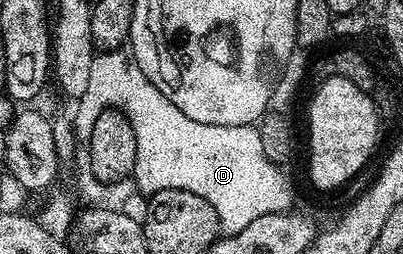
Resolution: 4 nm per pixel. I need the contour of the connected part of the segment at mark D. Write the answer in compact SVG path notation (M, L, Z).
M101 51L94 56L91 63L91 80L87 83L87 91L79 99L78 105L81 105L77 109L78 115L86 117L86 119L103 115L105 109L118 109L120 113L127 115L127 119L135 131L135 137L141 137L141 141L161 141L161 157L169 157L169 161L177 161L177 177L173 177L173 181L177 181L177 189L191 191L203 199L207 199L207 203L211 203L211 207L215 207L215 215L219 215L222 234L238 233L243 231L243 227L247 227L247 223L251 223L251 219L259 219L259 215L267 215L268 213L284 213L292 206L289 204L293 201L293 193L289 190L289 185L285 182L284 175L280 173L282 170L279 168L279 165L269 159L266 152L263 151L260 131L257 127L253 125L223 127L222 125L212 125L211 123L195 123L195 119L187 119L187 115L183 115L183 111L179 111L179 107L175 107L175 103L171 103L171 99L167 99L167 95L163 95L159 91L159 87L155 87L155 83L151 83L151 79L147 79L147 75L143 75L139 63L133 60L128 52Z

